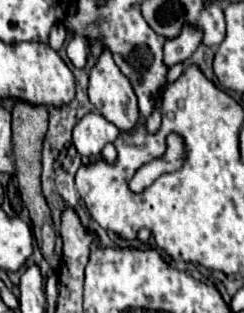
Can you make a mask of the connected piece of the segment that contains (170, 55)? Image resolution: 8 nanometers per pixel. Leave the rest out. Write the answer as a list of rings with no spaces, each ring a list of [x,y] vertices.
[[[184,28],[180,32],[180,36],[176,36],[174,40],[166,40],[164,44],[164,64],[168,68],[186,62],[196,48],[202,42],[202,32],[198,32],[196,28]]]

